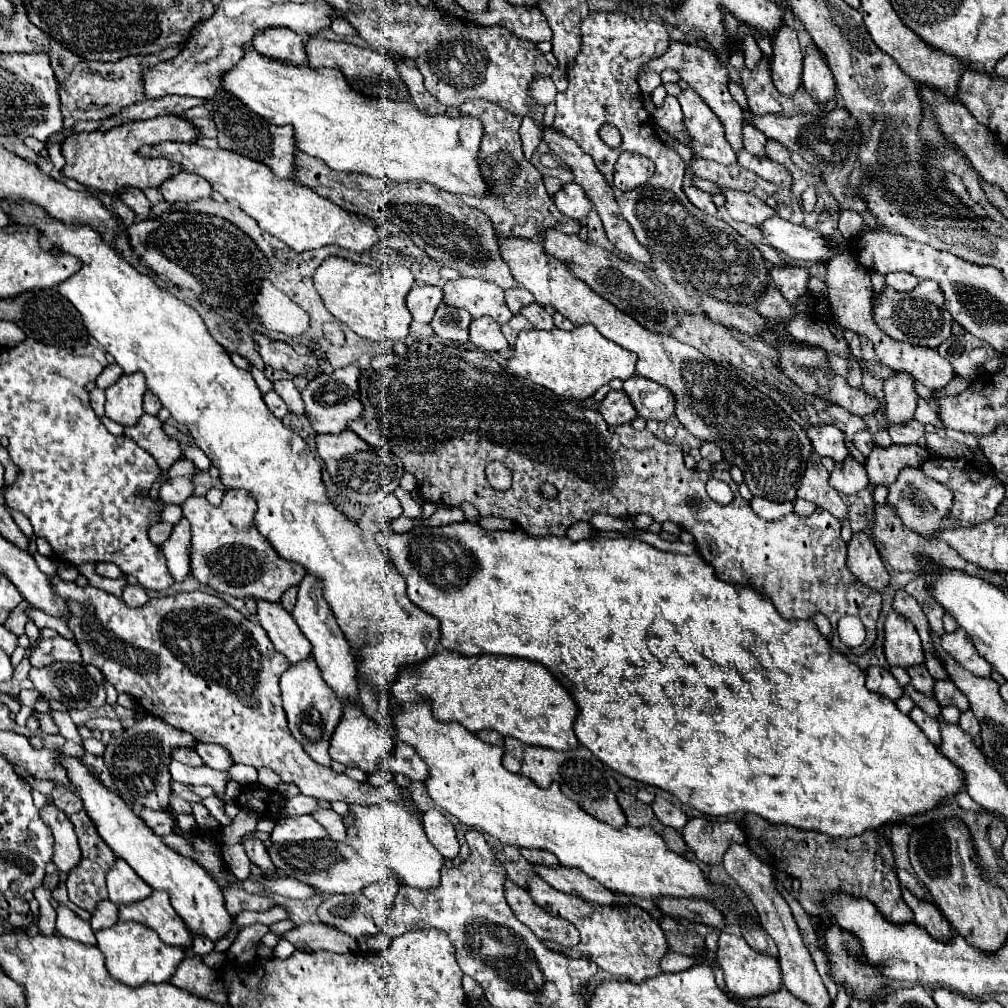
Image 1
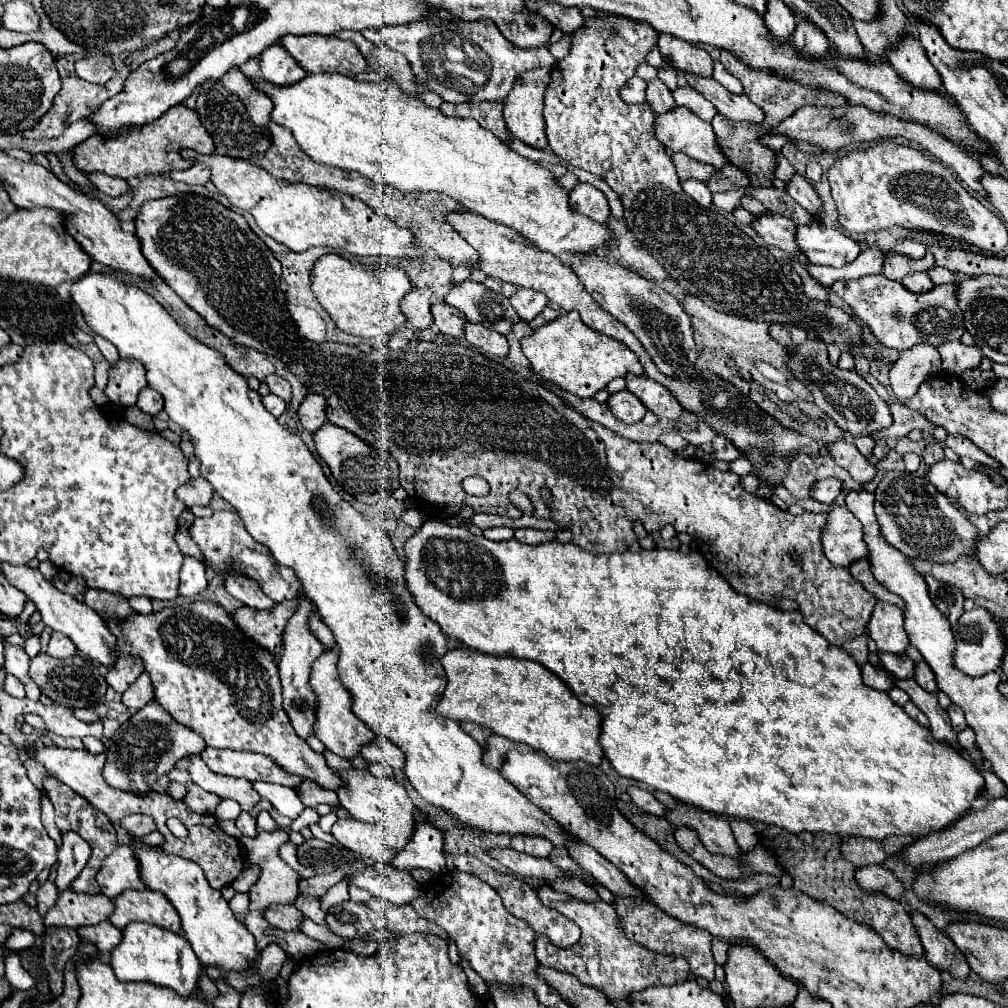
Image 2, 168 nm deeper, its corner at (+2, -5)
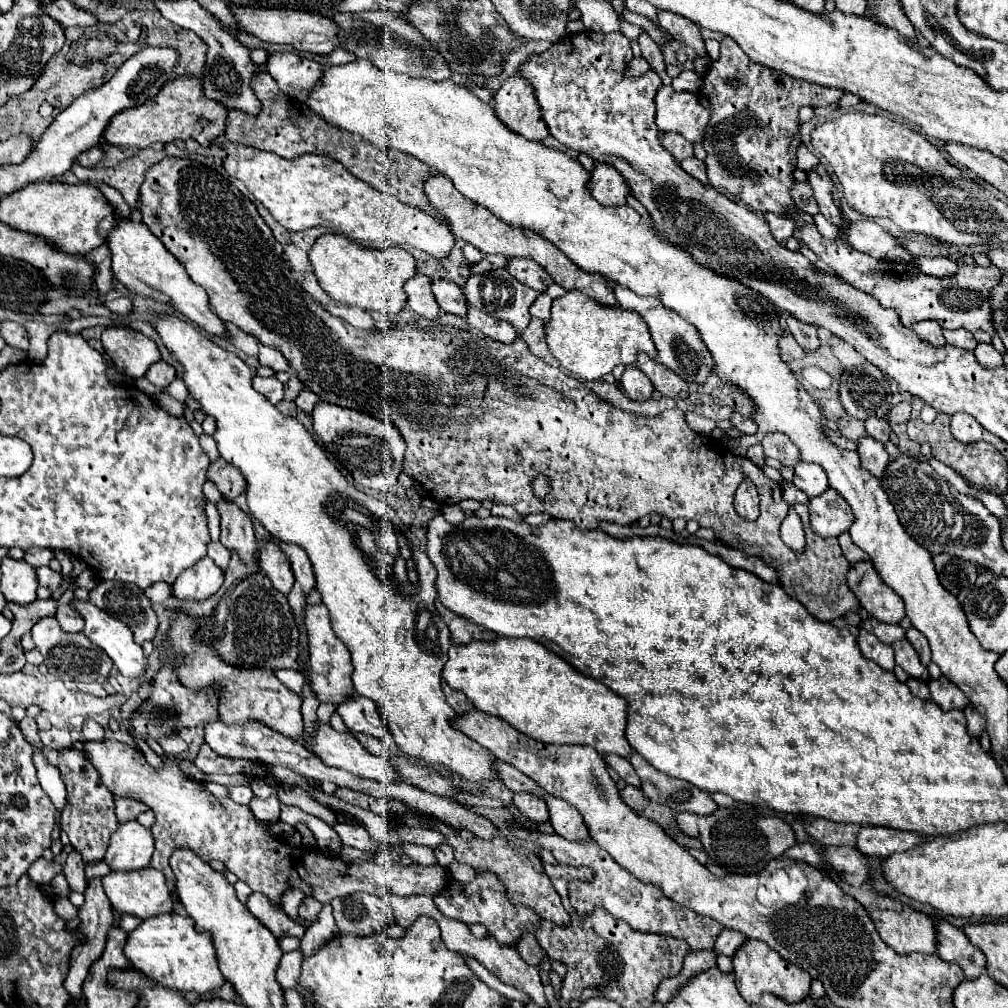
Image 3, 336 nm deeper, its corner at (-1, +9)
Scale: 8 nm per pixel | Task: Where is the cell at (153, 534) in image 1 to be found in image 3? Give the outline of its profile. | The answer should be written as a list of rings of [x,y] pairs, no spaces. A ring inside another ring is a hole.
[[[215,541],[207,543],[207,555],[209,555],[209,557],[215,561],[215,565],[221,567],[221,569],[227,567],[229,557],[231,557],[231,553],[227,553],[227,551],[223,549],[223,545],[219,545],[219,543],[215,543]]]

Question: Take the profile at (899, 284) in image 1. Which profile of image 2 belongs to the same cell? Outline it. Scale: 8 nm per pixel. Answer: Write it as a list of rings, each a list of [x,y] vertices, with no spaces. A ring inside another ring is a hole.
[[[908,273],[904,279],[902,279],[902,285],[914,293],[924,293],[924,291],[930,291],[934,287],[932,279],[928,277],[928,273]]]

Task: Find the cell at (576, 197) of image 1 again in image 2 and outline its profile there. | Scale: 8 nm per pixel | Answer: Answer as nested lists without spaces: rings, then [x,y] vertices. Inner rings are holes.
[[[578,183],[570,191],[570,207],[590,219],[596,219],[598,223],[604,223],[610,217],[610,207],[604,193],[588,183]]]

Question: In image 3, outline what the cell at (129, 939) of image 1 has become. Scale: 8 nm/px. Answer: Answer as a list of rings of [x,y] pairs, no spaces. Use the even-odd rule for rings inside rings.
[[[163,913],[141,921],[141,925],[127,937],[125,957],[135,969],[147,973],[147,977],[155,977],[159,983],[183,993],[207,993],[221,987],[225,981],[217,967],[209,933],[197,933],[195,923],[187,915]]]

